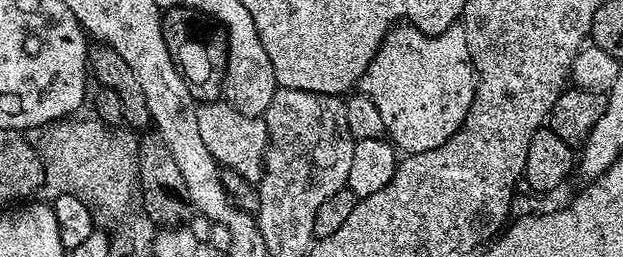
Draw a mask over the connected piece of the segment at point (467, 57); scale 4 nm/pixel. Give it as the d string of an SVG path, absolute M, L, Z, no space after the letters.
M400 23L384 36L384 41L378 47L378 51L374 55L370 67L366 67L366 71L360 76L358 89L359 92L365 93L374 102L374 107L378 107L378 111L382 114L384 132L390 138L392 145L405 154L421 153L422 151L432 151L434 147L442 147L442 143L446 143L446 139L453 137L462 127L462 123L470 111L470 103L474 99L477 76L476 70L472 68L472 52L470 51L470 47L466 47L466 31L463 24L457 23L451 25L446 31L430 34L423 33L421 29L416 28L411 23Z

